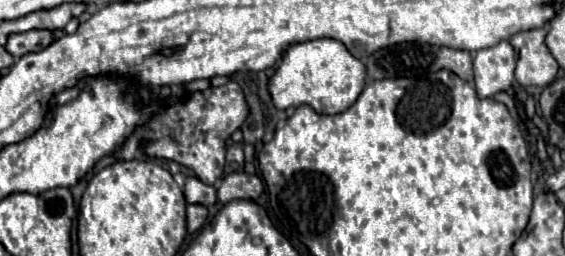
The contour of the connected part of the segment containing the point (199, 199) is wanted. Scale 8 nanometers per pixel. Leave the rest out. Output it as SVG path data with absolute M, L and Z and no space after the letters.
M188 178L184 186L184 196L188 204L202 204L212 206L216 204L216 188L210 184L204 184L198 178Z

